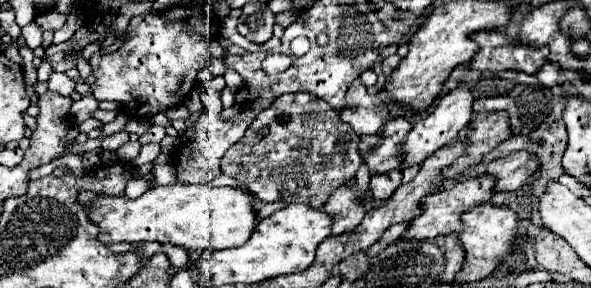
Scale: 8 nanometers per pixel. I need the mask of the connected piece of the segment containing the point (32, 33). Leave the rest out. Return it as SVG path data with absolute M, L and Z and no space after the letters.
M36 23L22 27L22 37L24 37L26 47L30 47L30 49L38 49L42 45L42 31Z

